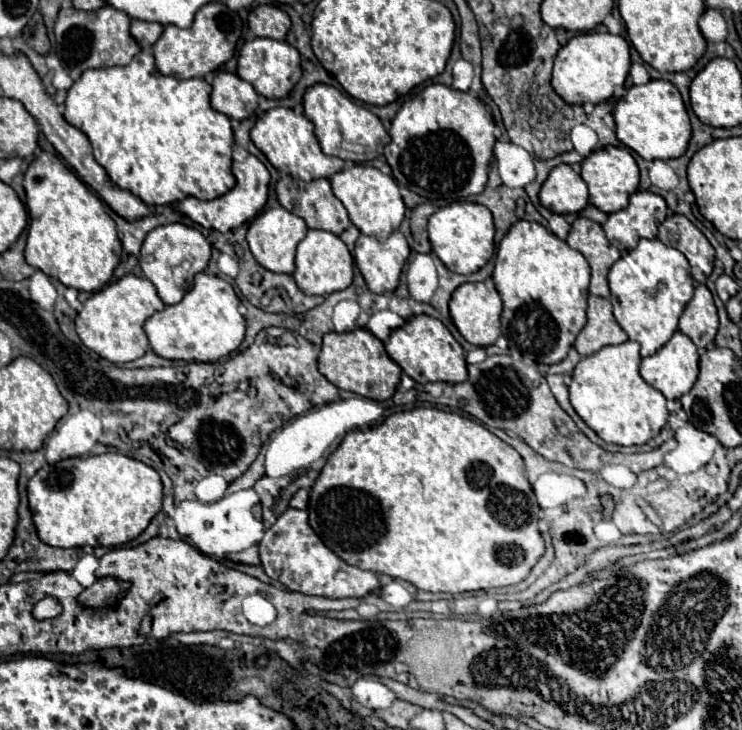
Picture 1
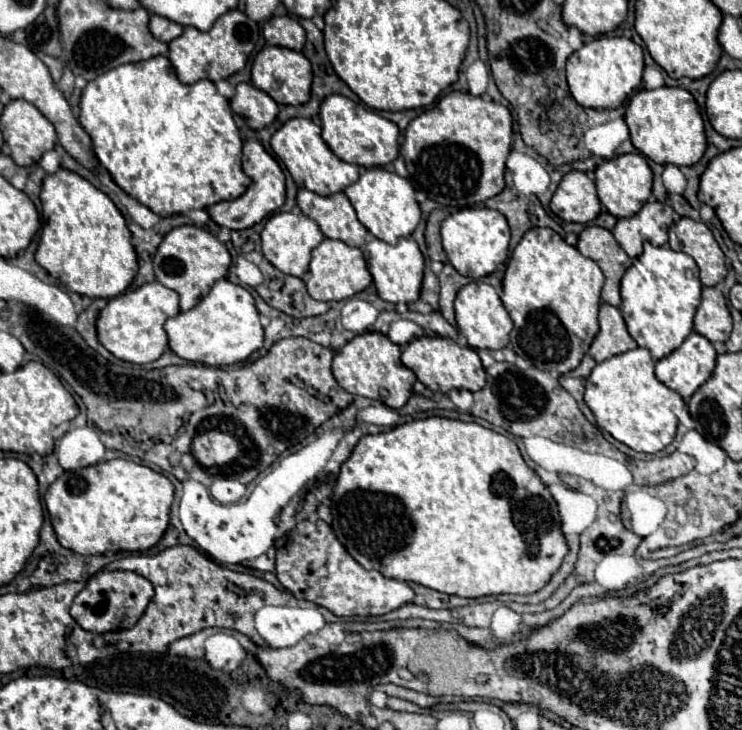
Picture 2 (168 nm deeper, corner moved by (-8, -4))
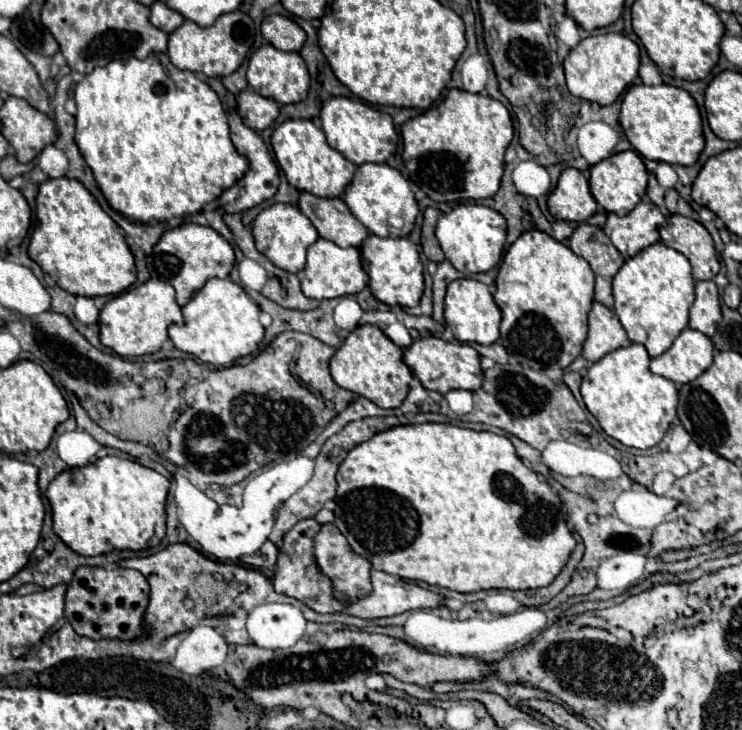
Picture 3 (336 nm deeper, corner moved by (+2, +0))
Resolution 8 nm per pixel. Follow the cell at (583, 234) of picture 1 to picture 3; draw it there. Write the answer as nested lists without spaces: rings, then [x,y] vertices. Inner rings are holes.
[[[580,223],[574,229],[570,237],[570,249],[584,257],[596,275],[594,299],[606,307],[612,307],[612,279],[622,267],[624,255],[612,245],[600,227],[590,223]]]

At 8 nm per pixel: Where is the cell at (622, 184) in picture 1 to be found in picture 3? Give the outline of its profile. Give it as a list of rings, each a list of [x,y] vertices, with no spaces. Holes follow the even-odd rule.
[[[622,151],[622,153],[614,153],[608,159],[592,165],[588,181],[590,181],[590,193],[596,199],[596,203],[604,207],[608,213],[616,213],[622,217],[640,203],[646,191],[648,171],[636,151]]]

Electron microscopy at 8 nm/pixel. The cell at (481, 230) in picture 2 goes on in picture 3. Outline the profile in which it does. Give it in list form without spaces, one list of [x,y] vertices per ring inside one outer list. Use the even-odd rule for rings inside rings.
[[[460,203],[450,213],[444,213],[438,219],[436,237],[452,267],[456,267],[460,273],[474,275],[492,269],[500,261],[506,241],[506,221],[498,211],[490,207],[476,203]]]

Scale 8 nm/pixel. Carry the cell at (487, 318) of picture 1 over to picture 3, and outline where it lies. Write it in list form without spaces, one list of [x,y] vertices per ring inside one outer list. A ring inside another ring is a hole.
[[[456,279],[448,285],[444,299],[444,318],[447,328],[462,343],[480,343],[490,345],[500,337],[502,313],[496,307],[490,289],[476,279]]]

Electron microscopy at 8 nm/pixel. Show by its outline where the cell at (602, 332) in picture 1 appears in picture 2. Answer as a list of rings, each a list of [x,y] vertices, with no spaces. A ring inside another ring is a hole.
[[[602,303],[598,319],[600,319],[600,331],[594,337],[594,341],[590,345],[590,351],[588,351],[588,355],[596,363],[606,361],[614,355],[620,355],[620,353],[626,353],[626,351],[638,347],[636,341],[630,337],[618,307]]]

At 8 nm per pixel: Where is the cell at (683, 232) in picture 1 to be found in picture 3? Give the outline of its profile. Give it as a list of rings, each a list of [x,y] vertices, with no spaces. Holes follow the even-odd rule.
[[[670,215],[660,227],[660,237],[666,247],[680,251],[692,265],[696,281],[714,279],[720,271],[714,241],[704,225],[684,215]]]

